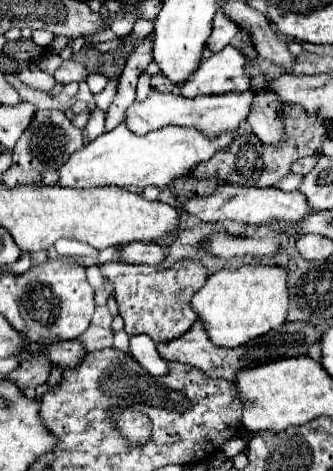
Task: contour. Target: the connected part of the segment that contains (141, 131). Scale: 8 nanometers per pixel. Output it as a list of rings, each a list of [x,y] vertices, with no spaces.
[[[149,93],[143,101],[133,101],[133,105],[125,113],[125,125],[135,135],[145,135],[153,129],[165,127],[165,125],[183,125],[183,127],[197,127],[205,131],[209,137],[217,137],[221,131],[239,129],[249,113],[253,101],[253,93],[225,93],[225,95],[199,95],[195,99],[187,99],[179,93]]]

